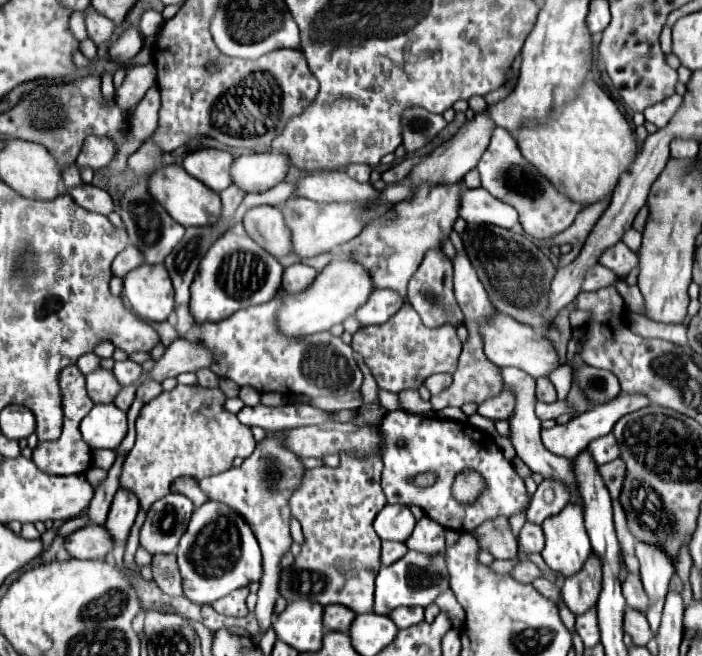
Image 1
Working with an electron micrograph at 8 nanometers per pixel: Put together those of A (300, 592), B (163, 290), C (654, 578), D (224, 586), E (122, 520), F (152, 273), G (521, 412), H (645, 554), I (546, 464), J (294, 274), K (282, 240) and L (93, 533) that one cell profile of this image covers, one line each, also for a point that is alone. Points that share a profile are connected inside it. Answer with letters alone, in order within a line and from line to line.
A
B F
C H
D
E
G I
J
K
L

